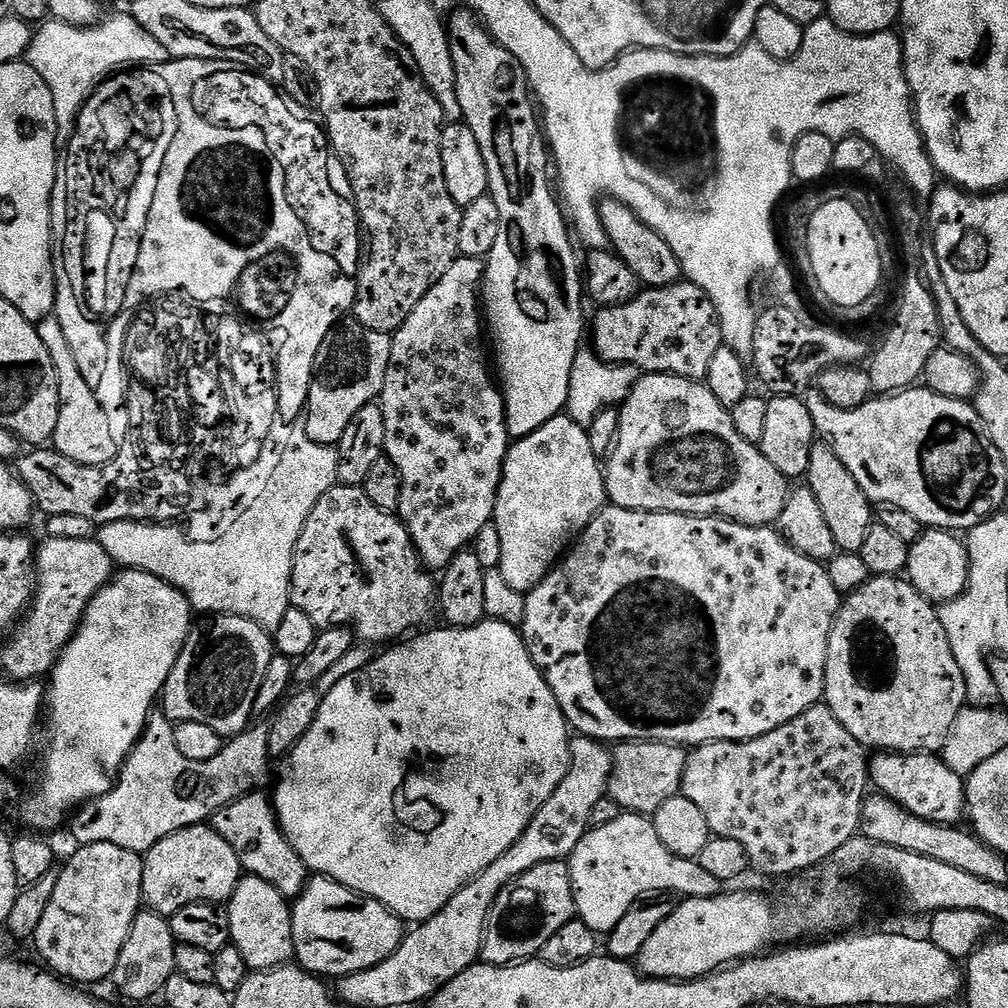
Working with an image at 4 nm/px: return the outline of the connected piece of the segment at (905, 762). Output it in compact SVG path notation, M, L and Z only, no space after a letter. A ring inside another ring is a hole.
M931 752L873 755L870 760L870 780L877 793L889 796L895 804L901 804L907 812L918 818L931 820L933 824L953 826L959 825L965 819L968 807L964 793L965 777L952 770L939 755Z

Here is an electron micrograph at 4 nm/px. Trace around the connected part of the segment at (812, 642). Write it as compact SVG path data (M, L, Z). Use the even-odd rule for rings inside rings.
M605 506L599 514L586 527L584 531L576 537L574 543L569 547L566 555L551 568L525 595L526 614L522 625L522 635L524 645L534 662L538 666L540 673L544 675L546 686L554 694L558 706L562 710L564 717L568 719L569 725L579 735L589 736L601 742L635 742L638 740L657 740L660 744L678 744L681 746L695 746L706 744L710 740L753 740L762 734L770 734L770 730L778 730L778 726L786 726L798 714L806 710L817 707L824 699L824 679L826 678L826 654L828 653L828 643L830 642L830 630L836 621L836 615L842 603L842 593L834 590L834 582L830 582L830 574L827 567L821 561L806 558L806 554L798 554L790 545L784 542L784 537L780 535L775 527L765 526L755 528L749 524L739 524L733 520L726 520L722 516L687 516L677 512L643 512L633 508L618 508L615 506Z

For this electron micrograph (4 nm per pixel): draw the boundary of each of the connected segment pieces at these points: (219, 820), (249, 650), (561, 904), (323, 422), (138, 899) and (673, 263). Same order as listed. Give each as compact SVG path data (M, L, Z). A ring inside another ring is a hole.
M264 790L247 792L242 798L230 802L230 806L218 810L210 824L218 834L222 834L222 838L226 838L226 842L230 842L234 854L238 854L241 869L247 875L262 878L262 882L270 882L270 886L274 886L278 894L292 902L303 894L310 873L306 862L302 862L286 834L280 829L275 803L270 799L269 793L268 796L266 793Z
M216 614L201 620L204 621L201 624L199 621L189 632L188 641L178 654L178 662L174 662L174 670L170 670L170 678L164 684L162 711L176 724L202 722L202 726L210 726L210 730L217 732L221 738L238 736L253 719L258 686L262 686L266 666L270 666L274 655L274 640L264 627L245 616Z
M562 860L542 862L534 866L534 870L526 870L526 874L496 895L482 938L480 960L485 964L519 964L522 960L539 957L550 937L575 916L572 875L567 863ZM516 916L520 919L517 924Z
M344 322L328 333L315 357L316 372L306 401L308 413L302 417L302 423L311 440L336 446L354 414L373 403L384 389L388 365L392 362L392 336L355 322Z
M86 844L75 850L77 852L65 864L63 861L58 887L54 889L42 923L38 925L34 945L36 944L41 958L45 960L43 963L57 977L76 986L88 986L84 984L96 984L99 980L107 981L114 966L118 966L118 954L122 954L122 946L126 946L130 926L134 926L134 918L142 911L144 858L139 852L122 850L122 846L109 844Z
M604 198L599 201L598 207L611 251L620 256L630 270L634 270L644 288L661 288L681 283L680 260L665 236L655 232L630 205L622 203L621 200Z

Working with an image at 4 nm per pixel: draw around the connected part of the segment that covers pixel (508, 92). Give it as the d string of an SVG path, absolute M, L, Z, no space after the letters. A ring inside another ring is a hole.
M467 10L453 11L447 17L446 27L448 30L448 40L452 44L454 74L456 75L456 89L458 90L458 106L462 106L463 123L467 124L470 130L474 130L474 138L478 138L478 146L482 146L482 158L486 161L486 174L488 175L488 190L494 198L494 203L498 205L498 211L500 211L504 219L504 232L498 234L498 242L494 242L494 250L490 250L484 265L482 316L486 321L486 332L491 340L490 348L494 353L494 368L498 373L498 380L502 385L504 393L504 412L508 416L508 435L513 441L518 441L524 436L534 434L543 424L550 422L555 416L561 415L568 403L570 370L574 366L574 358L582 350L580 339L583 336L585 339L586 336L584 308L580 305L580 292L582 296L582 264L579 259L576 261L576 252L572 249L573 237L570 235L570 224L566 219L565 209L562 207L561 201L554 191L553 181L552 184L548 181L550 149L546 143L546 133L542 127L542 120L538 115L538 108L534 103L534 96L530 91L528 75L525 74L524 67L516 61L514 54L510 54L510 50L506 50L491 36L475 12Z

